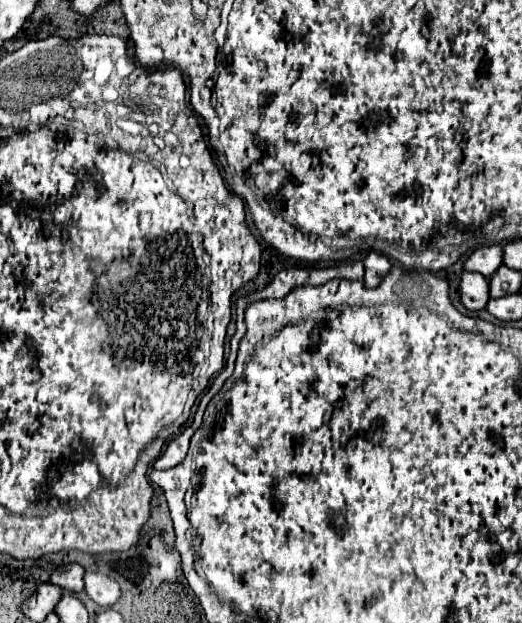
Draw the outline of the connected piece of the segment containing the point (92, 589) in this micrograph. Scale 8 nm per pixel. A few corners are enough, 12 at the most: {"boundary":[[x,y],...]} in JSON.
{"boundary":[[83,575],[87,597],[111,607],[121,597],[119,585],[107,575]]}

